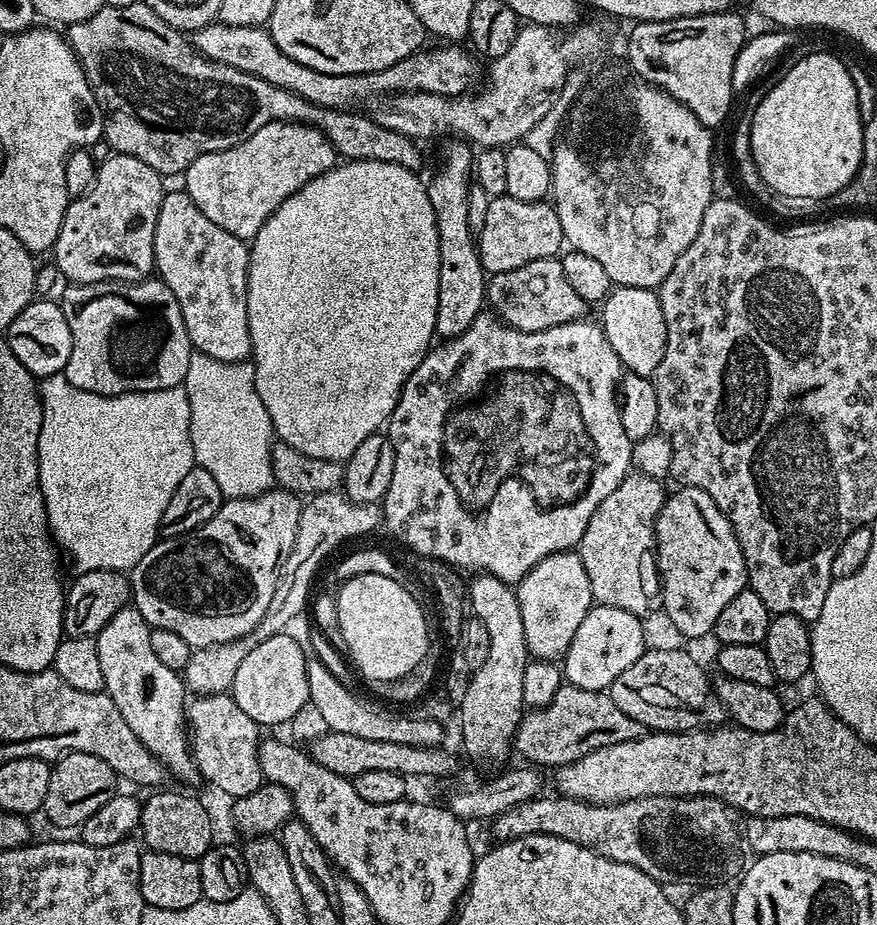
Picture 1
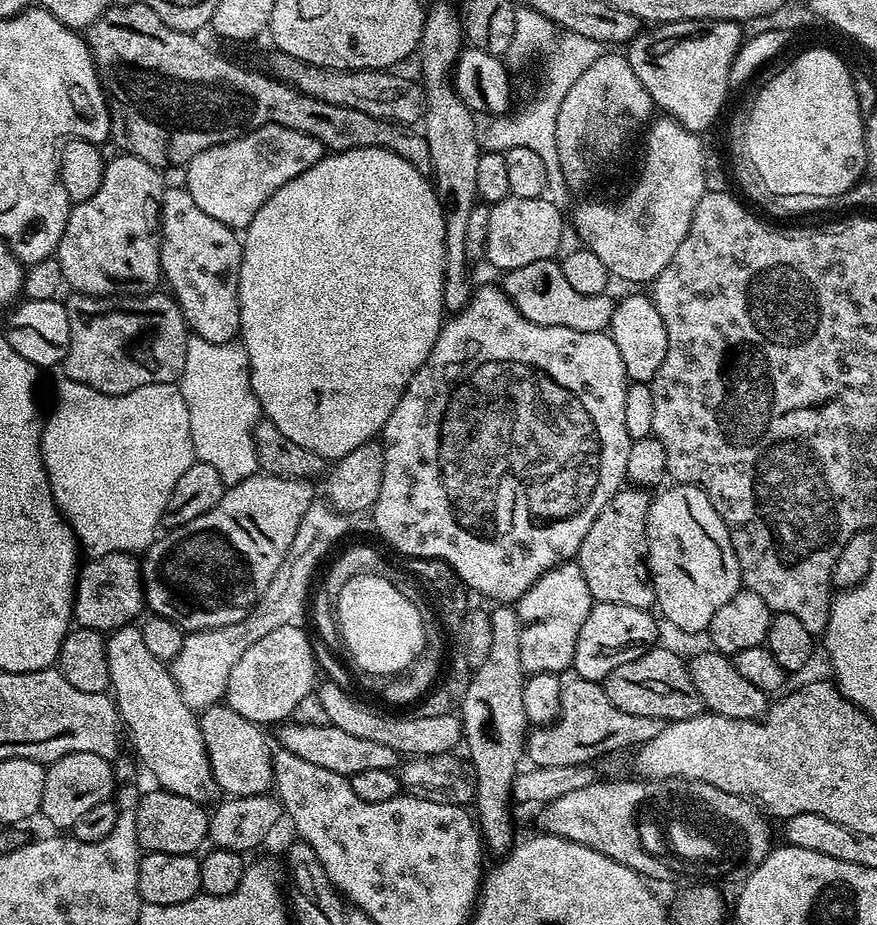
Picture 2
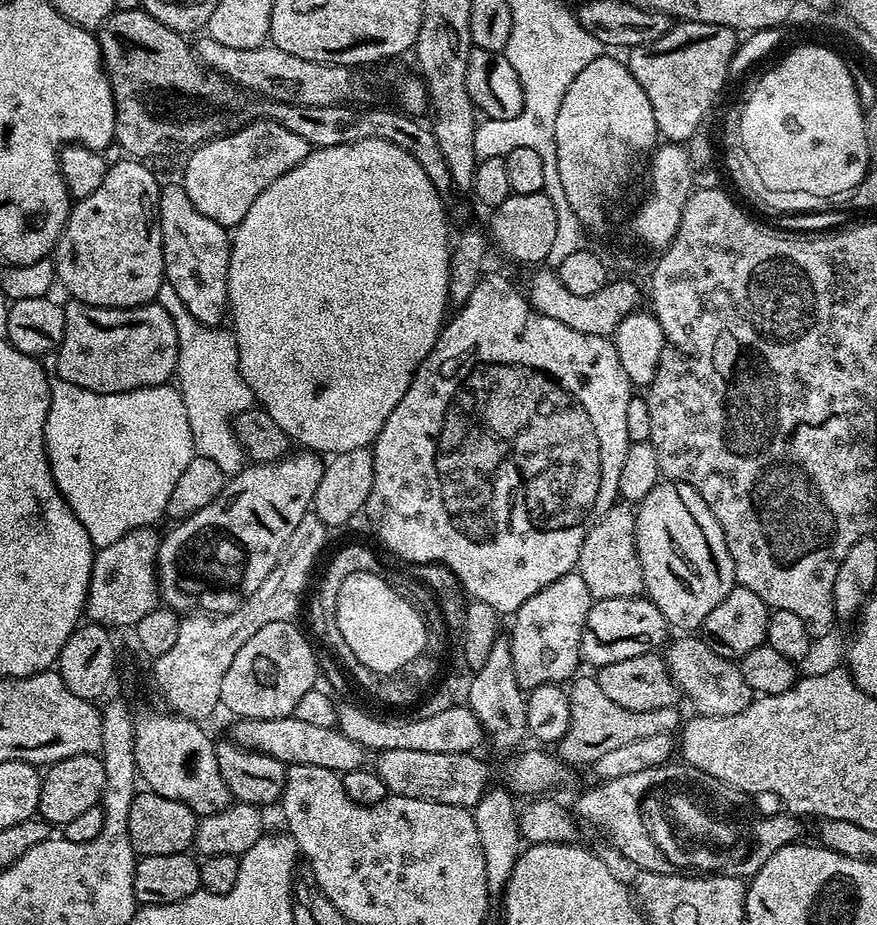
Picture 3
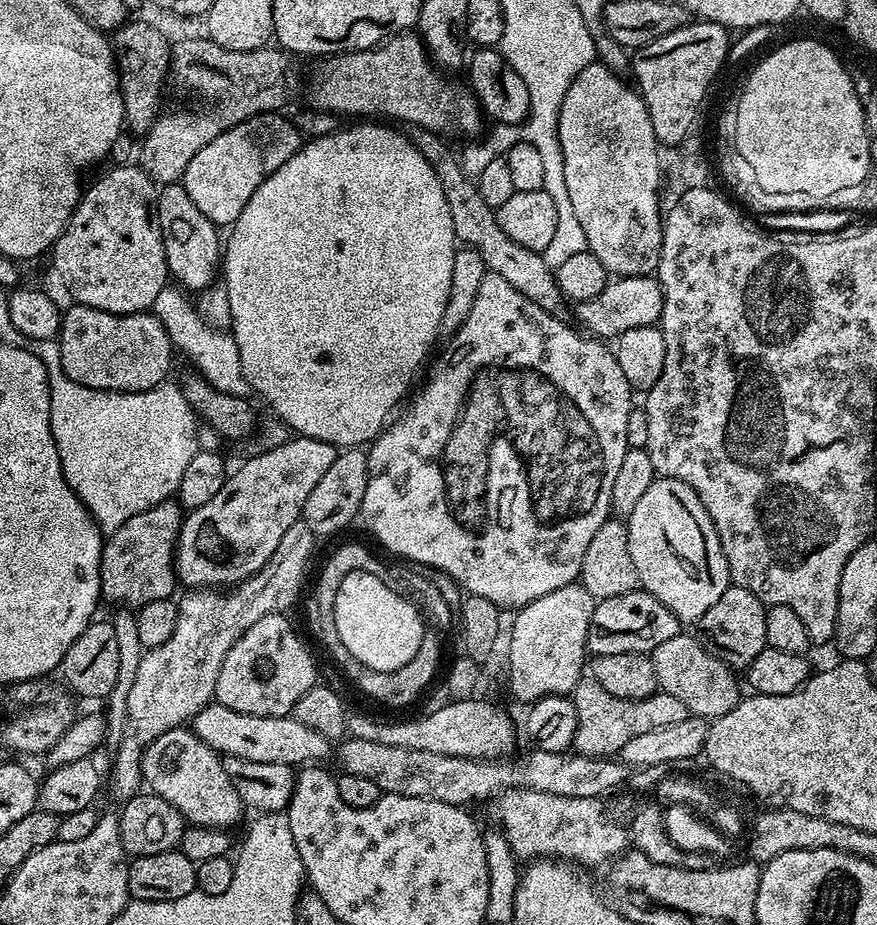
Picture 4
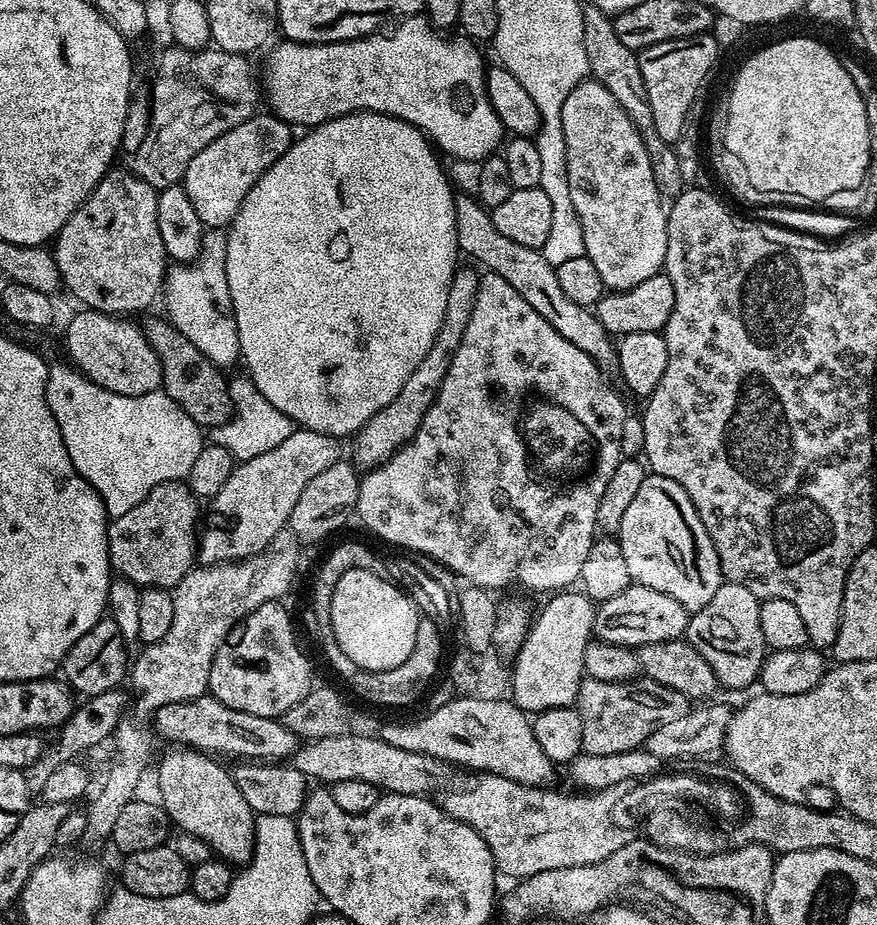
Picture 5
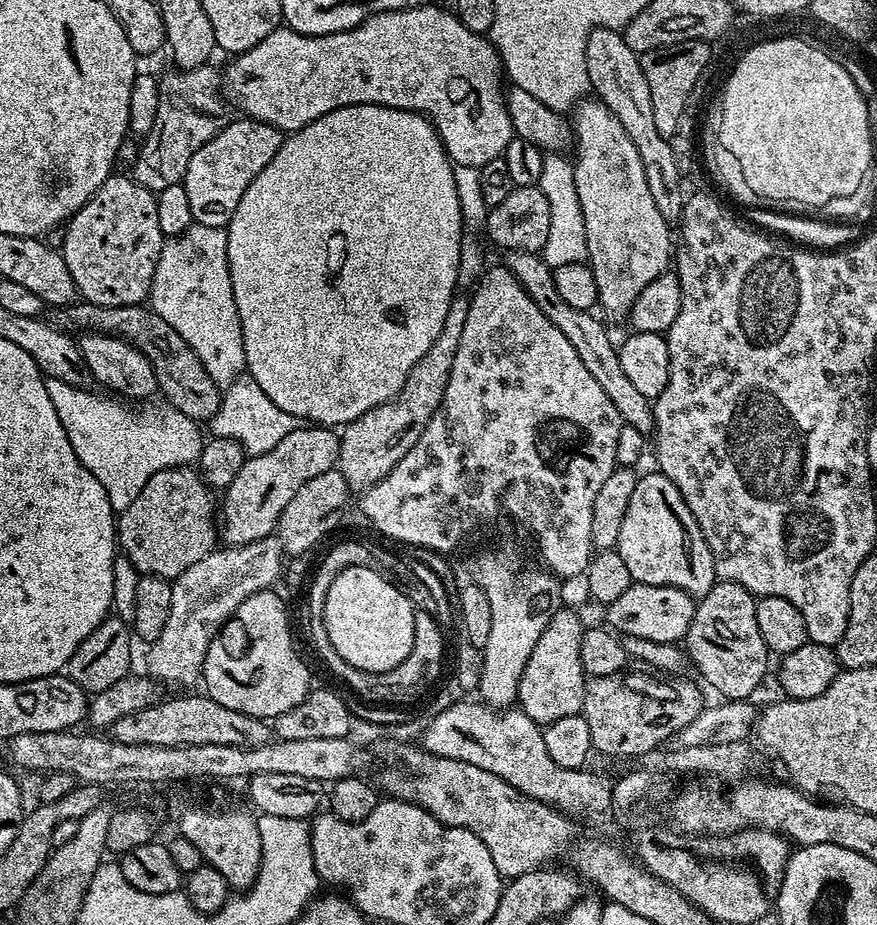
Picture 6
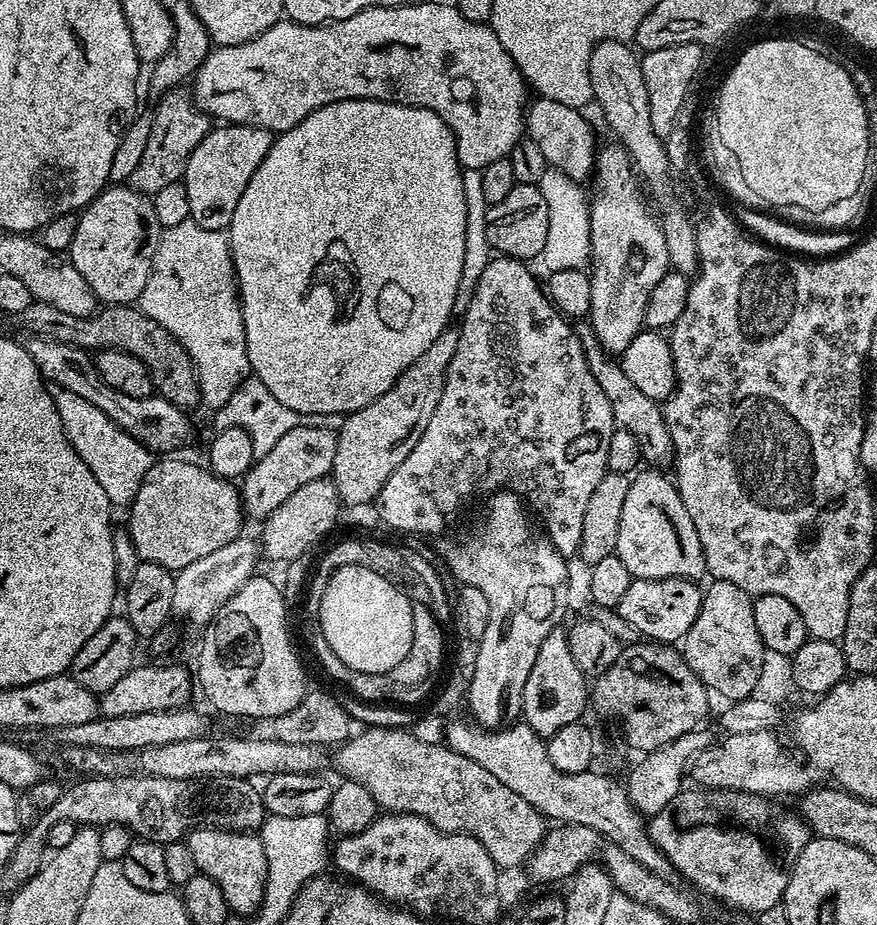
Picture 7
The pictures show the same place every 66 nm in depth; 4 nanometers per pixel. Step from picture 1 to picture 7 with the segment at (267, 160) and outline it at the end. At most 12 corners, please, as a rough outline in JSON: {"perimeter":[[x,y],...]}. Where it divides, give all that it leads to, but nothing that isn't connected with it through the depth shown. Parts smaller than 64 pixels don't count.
{"perimeter":[[213,127],[182,183],[190,218],[223,232],[273,133]]}

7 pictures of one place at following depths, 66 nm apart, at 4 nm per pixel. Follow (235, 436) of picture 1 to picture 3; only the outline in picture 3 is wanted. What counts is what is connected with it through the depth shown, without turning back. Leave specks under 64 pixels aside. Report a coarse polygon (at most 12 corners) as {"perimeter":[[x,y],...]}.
{"perimeter":[[174,286],[174,380],[195,455],[231,478],[246,464],[233,417],[254,404],[236,337],[198,322]]}

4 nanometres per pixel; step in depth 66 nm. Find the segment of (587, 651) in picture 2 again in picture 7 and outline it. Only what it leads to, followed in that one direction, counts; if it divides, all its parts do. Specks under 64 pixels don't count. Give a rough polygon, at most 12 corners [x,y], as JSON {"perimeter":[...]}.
{"perimeter":[[633,579],[615,612],[645,641],[683,641],[701,585]]}

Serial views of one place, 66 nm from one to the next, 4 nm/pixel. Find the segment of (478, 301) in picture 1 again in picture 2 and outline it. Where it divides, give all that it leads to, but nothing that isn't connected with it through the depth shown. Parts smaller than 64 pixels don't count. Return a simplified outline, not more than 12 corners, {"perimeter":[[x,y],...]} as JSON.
{"perimeter":[[427,9],[418,49],[422,131],[446,226],[444,310],[470,302],[466,225],[482,136],[456,92],[466,37]]}

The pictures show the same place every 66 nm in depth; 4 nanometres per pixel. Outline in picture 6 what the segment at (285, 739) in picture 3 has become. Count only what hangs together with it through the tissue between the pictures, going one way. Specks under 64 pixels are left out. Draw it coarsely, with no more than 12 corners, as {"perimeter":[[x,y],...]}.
{"perimeter":[[176,694],[118,718],[126,746],[269,743],[270,728],[218,706]]}

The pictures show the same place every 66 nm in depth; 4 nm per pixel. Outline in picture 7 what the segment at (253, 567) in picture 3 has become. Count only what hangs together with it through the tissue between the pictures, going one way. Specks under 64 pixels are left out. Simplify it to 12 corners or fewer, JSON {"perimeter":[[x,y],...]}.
{"perimeter":[[287,431],[242,478],[257,522],[328,476],[337,433]]}

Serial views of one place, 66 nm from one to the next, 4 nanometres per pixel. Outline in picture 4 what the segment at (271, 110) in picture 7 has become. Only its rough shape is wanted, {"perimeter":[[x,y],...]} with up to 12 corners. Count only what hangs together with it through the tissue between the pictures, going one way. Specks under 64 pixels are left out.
{"perimeter":[[419,35],[342,52],[308,88],[313,109],[480,128],[480,103]]}

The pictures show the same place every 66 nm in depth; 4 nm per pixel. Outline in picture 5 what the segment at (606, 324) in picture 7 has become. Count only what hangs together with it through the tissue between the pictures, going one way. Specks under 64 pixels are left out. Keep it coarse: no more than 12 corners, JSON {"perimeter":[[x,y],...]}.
{"perimeter":[[602,82],[562,102],[570,202],[605,289],[664,267],[643,134]]}

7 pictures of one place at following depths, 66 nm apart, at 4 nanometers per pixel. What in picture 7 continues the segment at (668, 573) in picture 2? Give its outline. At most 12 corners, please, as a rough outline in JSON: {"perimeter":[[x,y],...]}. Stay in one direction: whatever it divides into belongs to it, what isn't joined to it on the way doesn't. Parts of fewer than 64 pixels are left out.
{"perimeter":[[640,470],[614,555],[637,580],[701,579],[675,483]]}

